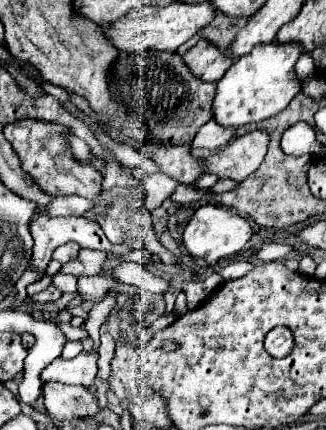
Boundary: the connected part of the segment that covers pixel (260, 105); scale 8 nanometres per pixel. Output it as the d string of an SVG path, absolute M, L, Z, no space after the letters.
M267 44L267 48L255 48L251 56L241 56L217 82L217 94L213 98L213 120L225 128L239 128L243 124L267 120L281 110L301 92L301 80L295 74L295 62L301 56L297 44Z

